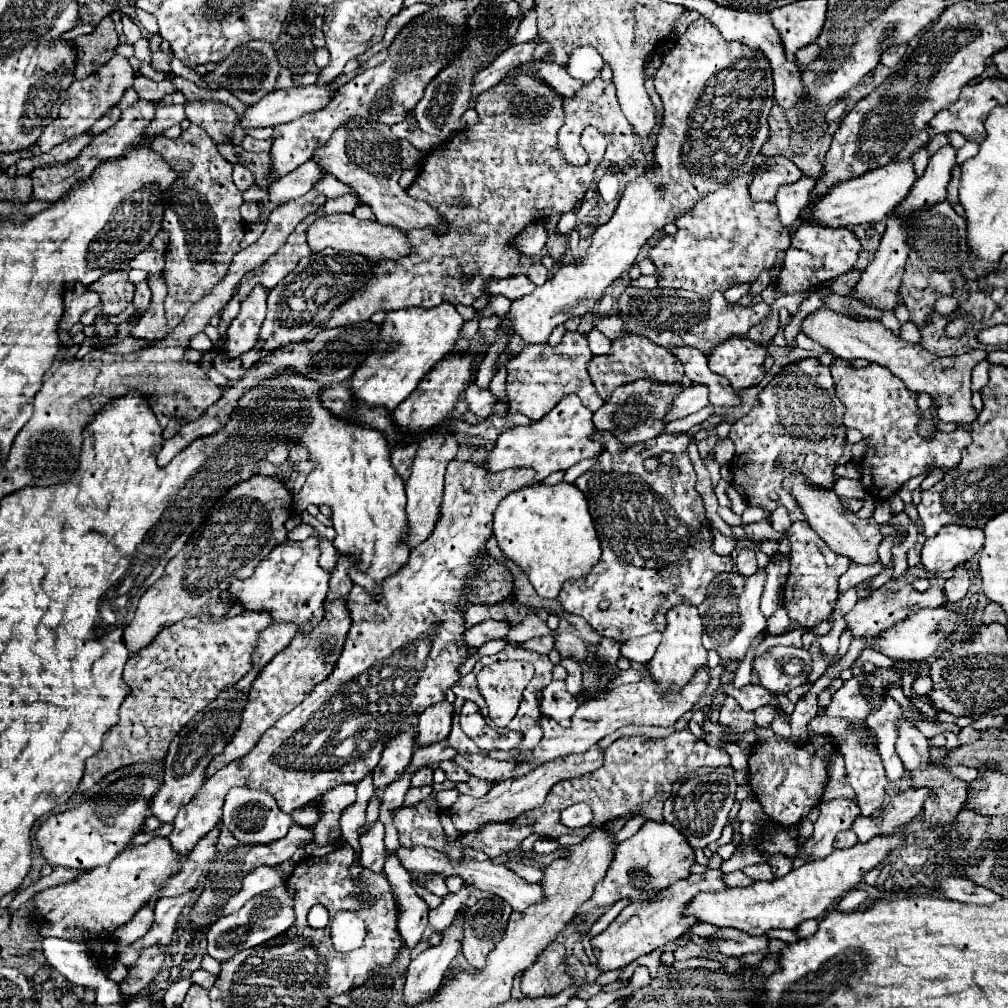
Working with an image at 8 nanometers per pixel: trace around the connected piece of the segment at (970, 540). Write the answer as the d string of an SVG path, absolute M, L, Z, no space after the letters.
M947 525L941 531L925 539L921 549L921 567L927 575L953 571L957 565L969 561L985 543L983 529L971 529L961 525Z

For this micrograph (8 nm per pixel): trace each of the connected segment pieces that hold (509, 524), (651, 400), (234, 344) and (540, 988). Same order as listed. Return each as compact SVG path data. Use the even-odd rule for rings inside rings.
M573 483L533 485L507 495L493 513L493 533L503 555L519 565L535 591L557 599L567 579L581 579L599 561L601 545L585 495Z
M641 379L639 383L617 387L611 395L611 401L603 403L603 407L593 415L593 425L597 431L609 431L625 447L633 447L637 443L649 441L661 433L663 415L667 413L671 399L675 399L675 395L681 391L683 391L681 385L647 383L645 379Z
M255 287L251 295L241 303L239 315L233 319L229 331L227 331L227 341L223 345L223 355L225 359L237 359L245 351L253 349L253 345L259 339L259 329L265 319L265 301L267 301L267 289Z
M551 943L537 963L523 973L521 991L525 997L547 997L557 995L571 983L569 965L565 963L565 947L561 943Z

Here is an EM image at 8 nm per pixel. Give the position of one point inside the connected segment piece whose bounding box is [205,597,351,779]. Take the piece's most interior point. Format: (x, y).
(281, 686)

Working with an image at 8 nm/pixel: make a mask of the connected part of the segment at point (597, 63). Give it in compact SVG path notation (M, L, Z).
M577 47L569 55L567 73L573 79L589 83L591 79L599 77L601 67L603 67L603 59L601 59L601 55L593 47Z

